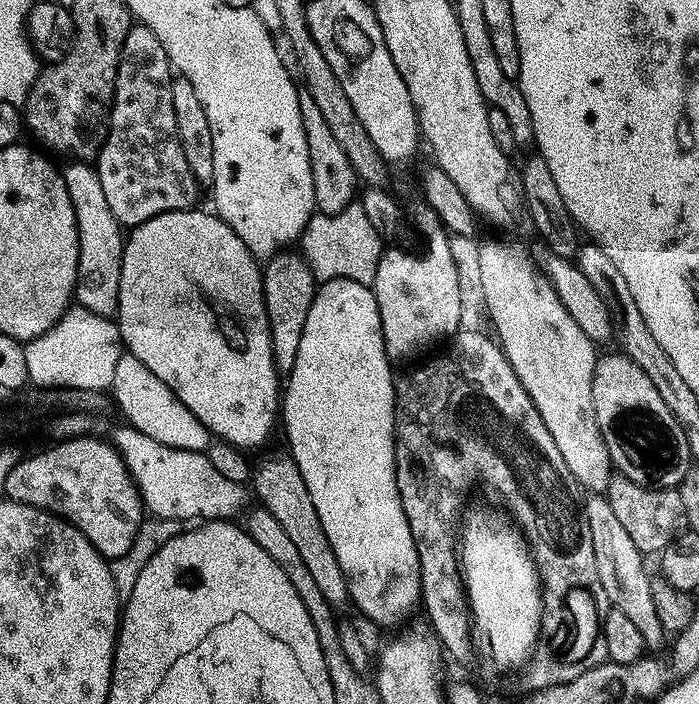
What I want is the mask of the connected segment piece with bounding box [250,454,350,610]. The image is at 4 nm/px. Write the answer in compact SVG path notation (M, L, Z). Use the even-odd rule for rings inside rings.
M291 455L268 456L260 465L255 465L251 473L250 484L256 487L256 496L259 503L274 518L278 518L282 530L294 541L298 554L306 561L314 583L322 589L326 602L330 602L333 610L349 607L350 597L348 583L342 574L342 566L338 566L338 558L334 558L334 550L330 546L330 538L326 538L326 530L322 530L322 522L318 519L318 510L314 510L314 498L310 498L310 490L306 490L306 482L298 470Z

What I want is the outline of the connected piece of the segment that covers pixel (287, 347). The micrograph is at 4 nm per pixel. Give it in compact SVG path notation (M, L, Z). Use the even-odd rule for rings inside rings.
M281 250L263 265L264 305L270 326L270 342L280 374L291 372L298 358L298 342L302 342L302 330L306 326L306 314L310 314L310 302L314 302L318 281L312 267L304 261L299 251Z

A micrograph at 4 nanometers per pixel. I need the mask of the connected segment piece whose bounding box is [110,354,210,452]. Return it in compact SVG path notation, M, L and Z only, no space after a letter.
M122 354L114 366L114 378L110 396L116 399L116 408L125 416L127 423L137 432L146 434L146 438L154 438L154 442L162 442L162 446L170 446L178 450L204 452L210 444L210 433L176 400L176 395L166 387L138 358Z

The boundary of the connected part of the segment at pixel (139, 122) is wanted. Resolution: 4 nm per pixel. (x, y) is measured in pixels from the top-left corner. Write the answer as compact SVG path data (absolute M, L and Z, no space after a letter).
M137 23L129 28L124 35L124 45L120 47L116 78L112 81L110 107L106 112L106 131L94 161L98 182L102 182L102 191L110 205L110 214L114 214L116 221L128 230L163 212L177 212L193 207L197 203L196 195L200 192L201 185L190 166L186 166L186 154L182 154L174 122L174 106L170 102L168 72L170 65L162 42L158 42L158 38L145 24Z

